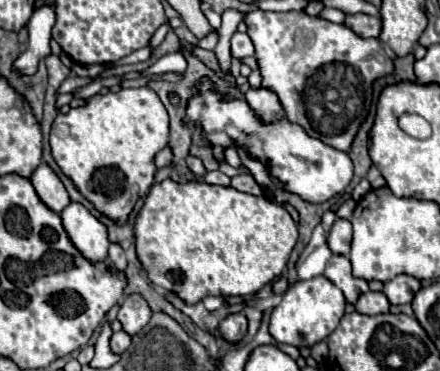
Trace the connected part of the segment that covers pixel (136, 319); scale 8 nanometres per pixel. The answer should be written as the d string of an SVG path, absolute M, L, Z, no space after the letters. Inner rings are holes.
M131 294L123 300L119 312L117 312L117 320L121 322L123 330L133 336L137 334L143 326L147 326L151 318L151 310L147 306L147 302L139 296L139 294Z

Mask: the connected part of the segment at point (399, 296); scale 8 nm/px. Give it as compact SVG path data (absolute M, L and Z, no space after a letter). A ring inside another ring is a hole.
M397 276L385 284L385 296L391 304L409 304L413 300L413 294L421 288L421 282L413 276Z

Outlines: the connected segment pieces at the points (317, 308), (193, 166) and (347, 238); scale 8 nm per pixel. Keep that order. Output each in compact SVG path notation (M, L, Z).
M317 276L311 280L295 282L285 294L279 306L275 306L269 322L269 332L277 342L291 344L291 346L305 346L311 348L313 344L327 340L327 336L339 326L339 320L345 314L345 296L333 282L325 276Z
M187 156L185 158L185 162L187 162L187 166L189 166L189 170L195 174L195 176L205 176L207 174L207 170L205 170L205 166L203 166L203 162L201 162L201 158L197 158L197 156Z
M337 218L333 222L333 228L327 236L327 246L333 254L349 254L349 246L351 246L351 222L349 220L341 220Z

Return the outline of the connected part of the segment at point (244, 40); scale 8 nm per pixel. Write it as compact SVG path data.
M235 32L233 38L231 38L231 54L233 54L233 58L253 56L255 50L253 50L251 38L247 34L243 34L243 32Z

